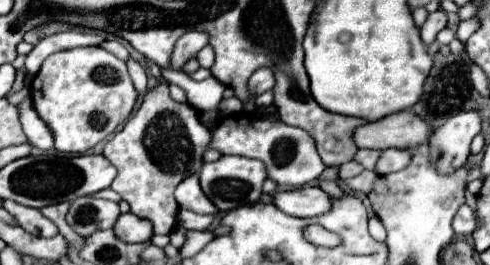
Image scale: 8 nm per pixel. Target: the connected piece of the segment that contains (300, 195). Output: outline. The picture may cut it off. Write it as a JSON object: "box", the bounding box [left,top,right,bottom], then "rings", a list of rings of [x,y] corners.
{"box":[273,187,333,217],"rings":[[[301,187],[277,193],[273,203],[287,215],[317,217],[331,209],[333,199],[321,187]]]}

